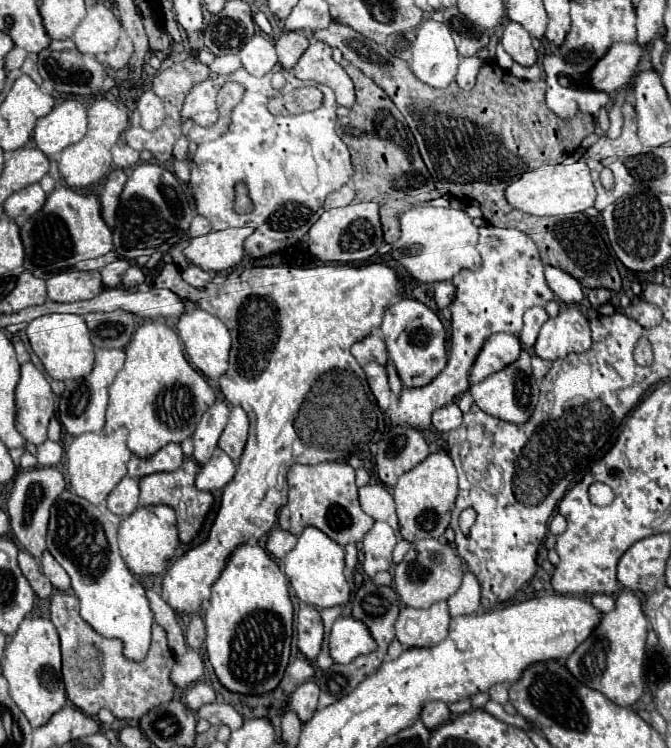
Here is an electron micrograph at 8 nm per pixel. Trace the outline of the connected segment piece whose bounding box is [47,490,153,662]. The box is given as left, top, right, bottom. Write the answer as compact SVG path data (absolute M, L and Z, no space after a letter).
M75 492L59 494L51 508L47 550L63 566L71 578L71 588L81 602L81 618L101 636L123 642L123 656L141 662L151 646L153 610L145 588L125 566L119 546L117 528L101 512L101 508L83 502Z

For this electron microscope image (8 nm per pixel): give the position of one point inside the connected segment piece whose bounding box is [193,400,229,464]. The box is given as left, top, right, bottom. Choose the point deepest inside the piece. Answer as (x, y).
(206, 436)

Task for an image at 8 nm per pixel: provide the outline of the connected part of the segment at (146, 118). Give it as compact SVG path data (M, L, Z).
M145 90L143 94L141 94L141 98L137 100L137 110L141 112L141 128L143 130L157 130L163 122L165 122L165 112L163 112L163 104L161 104L161 100L153 94L153 92L149 92L149 90Z

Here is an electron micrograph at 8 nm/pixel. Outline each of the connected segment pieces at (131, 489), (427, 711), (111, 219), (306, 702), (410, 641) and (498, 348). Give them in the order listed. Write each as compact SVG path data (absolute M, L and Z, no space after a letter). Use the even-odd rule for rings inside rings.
M125 476L109 494L107 508L117 516L129 516L131 512L137 510L137 500L139 500L139 482Z
M427 702L427 704L423 706L423 710L421 710L421 716L419 716L419 720L421 720L429 730L441 726L441 724L447 722L449 718L451 718L451 712L449 712L449 708L447 708L445 702Z
M111 170L107 176L107 182L103 186L103 194L99 198L101 200L101 216L109 228L115 226L115 210L117 210L125 180L127 180L127 176L123 170Z
M301 684L285 704L285 712L295 712L299 720L305 724L311 720L311 716L317 712L317 702L319 702L319 686L317 684Z
M437 602L427 610L403 606L395 622L395 636L407 648L431 648L447 636L449 622L445 602Z
M493 334L487 338L475 366L471 368L471 382L483 382L487 376L513 364L521 354L521 342L513 334Z

